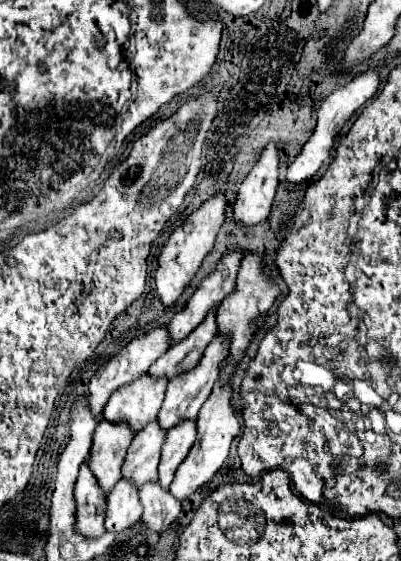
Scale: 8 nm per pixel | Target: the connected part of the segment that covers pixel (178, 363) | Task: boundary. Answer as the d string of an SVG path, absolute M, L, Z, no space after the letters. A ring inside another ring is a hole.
M210 312L210 316L206 316L206 320L202 320L202 324L198 328L194 328L194 332L190 332L190 336L186 336L186 340L180 340L178 344L172 344L166 354L162 354L152 366L150 366L150 374L154 376L168 376L174 378L180 372L192 370L198 360L202 358L204 348L208 346L208 342L216 336L218 326L216 326L216 312Z

